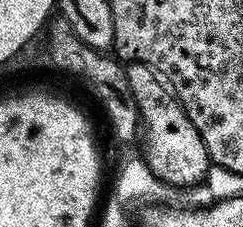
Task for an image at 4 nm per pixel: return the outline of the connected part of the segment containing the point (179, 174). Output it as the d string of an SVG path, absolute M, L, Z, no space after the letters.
M131 63L126 66L126 70L129 91L133 91L133 99L139 108L141 142L143 141L141 153L153 175L165 184L179 189L204 184L212 166L211 157L205 151L205 143L197 127L193 127L183 105L171 92L170 84L159 76L156 69L148 65Z

